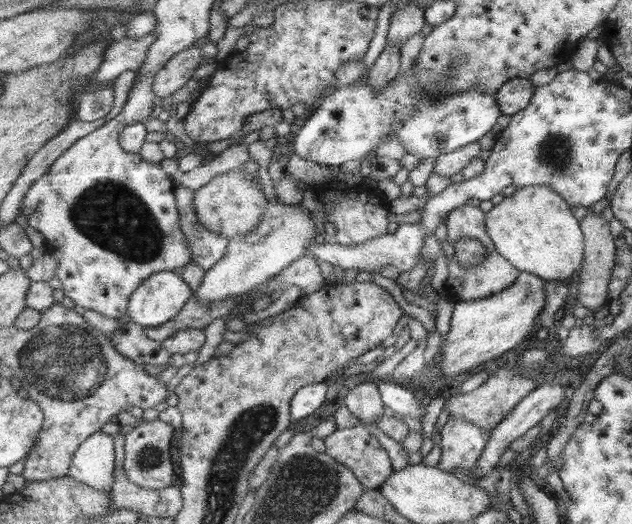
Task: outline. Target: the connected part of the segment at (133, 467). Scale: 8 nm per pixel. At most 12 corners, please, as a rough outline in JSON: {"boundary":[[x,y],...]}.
{"boundary":[[159,419],[126,435],[130,481],[174,485],[176,427]]}

